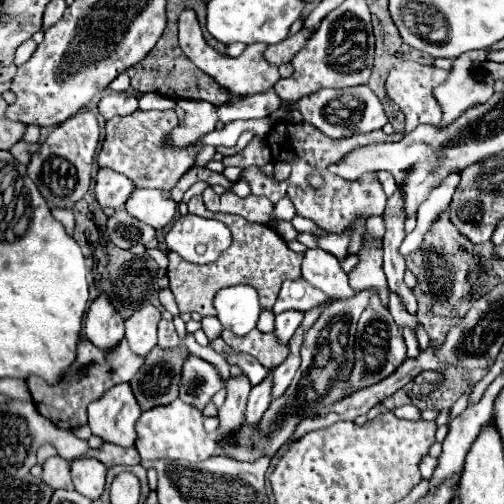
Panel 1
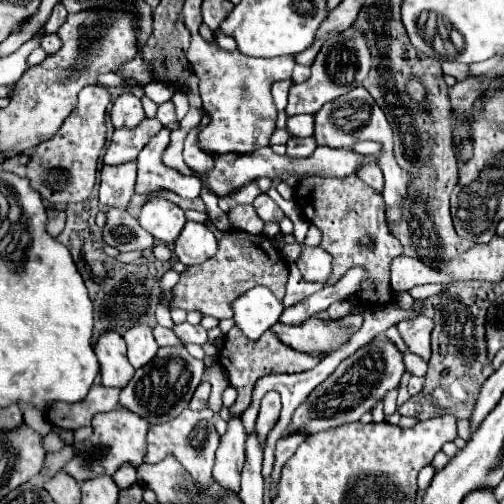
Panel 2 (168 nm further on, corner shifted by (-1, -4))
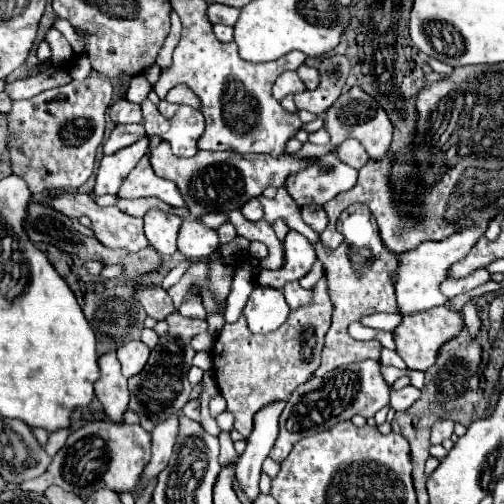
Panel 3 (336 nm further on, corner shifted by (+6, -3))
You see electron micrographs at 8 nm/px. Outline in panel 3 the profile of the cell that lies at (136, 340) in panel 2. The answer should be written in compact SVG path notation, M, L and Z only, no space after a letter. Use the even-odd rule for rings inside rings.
M133 339L117 349L117 359L127 379L137 375L145 367L147 357L149 357L149 347L145 347L145 343L141 343L139 339Z

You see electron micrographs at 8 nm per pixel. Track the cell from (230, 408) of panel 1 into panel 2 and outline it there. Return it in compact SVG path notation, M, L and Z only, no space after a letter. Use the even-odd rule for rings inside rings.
M232 416L228 422L228 432L222 436L220 448L216 452L214 482L234 494L240 492L240 472L244 466L244 444L246 444L244 426L238 416Z

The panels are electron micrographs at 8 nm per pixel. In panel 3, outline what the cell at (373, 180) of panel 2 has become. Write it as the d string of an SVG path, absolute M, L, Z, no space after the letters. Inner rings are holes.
M355 139L343 141L337 155L339 155L339 159L343 163L347 163L349 167L355 167L355 169L361 169L369 161L369 155L365 155L363 145L359 141L355 141Z

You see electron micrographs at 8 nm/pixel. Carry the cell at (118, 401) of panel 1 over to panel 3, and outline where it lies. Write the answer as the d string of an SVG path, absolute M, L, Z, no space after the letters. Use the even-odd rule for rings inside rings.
M91 421L85 427L73 431L65 443L53 457L49 469L33 479L25 481L19 487L43 493L47 487L57 485L65 491L73 491L81 499L89 497L97 487L107 487L111 491L133 491L143 467L147 465L151 455L151 435L137 425L119 425L109 421Z

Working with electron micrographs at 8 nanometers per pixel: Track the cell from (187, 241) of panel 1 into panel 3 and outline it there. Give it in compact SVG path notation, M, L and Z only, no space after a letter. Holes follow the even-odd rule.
M183 219L177 247L185 257L207 257L219 247L217 231L205 227L199 219Z

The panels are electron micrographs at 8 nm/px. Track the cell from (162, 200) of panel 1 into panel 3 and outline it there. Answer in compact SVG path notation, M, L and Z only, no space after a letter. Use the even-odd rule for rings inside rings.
M151 209L145 213L145 235L149 243L161 255L173 255L177 251L177 231L181 227L181 217L165 213L161 209Z

